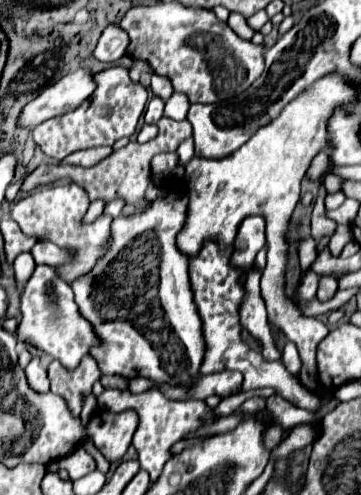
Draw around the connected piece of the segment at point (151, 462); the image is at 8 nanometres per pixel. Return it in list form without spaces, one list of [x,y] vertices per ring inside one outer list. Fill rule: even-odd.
[[[104,389],[98,397],[98,407],[102,409],[134,409],[140,417],[138,431],[134,433],[132,445],[138,451],[140,467],[150,473],[150,479],[158,479],[166,459],[170,459],[170,447],[180,441],[186,433],[196,431],[200,425],[214,421],[212,409],[206,407],[204,401],[172,401],[166,399],[160,391],[146,391],[146,393],[130,393],[128,389]]]

